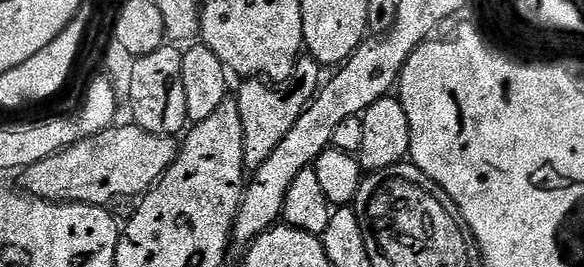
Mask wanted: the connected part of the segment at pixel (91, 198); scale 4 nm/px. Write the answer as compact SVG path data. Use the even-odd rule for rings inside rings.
M113 124L107 130L83 138L38 164L22 171L25 194L56 203L84 203L107 207L115 198L143 196L159 182L175 160L178 142L175 137L151 134L135 124Z

